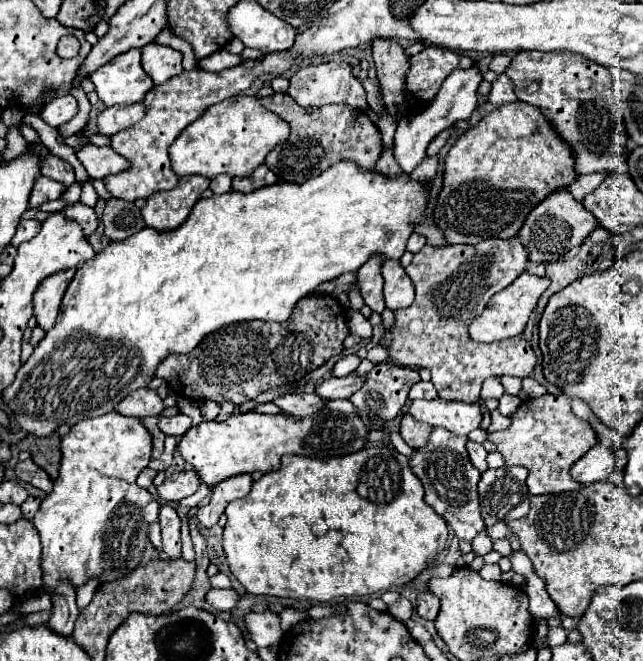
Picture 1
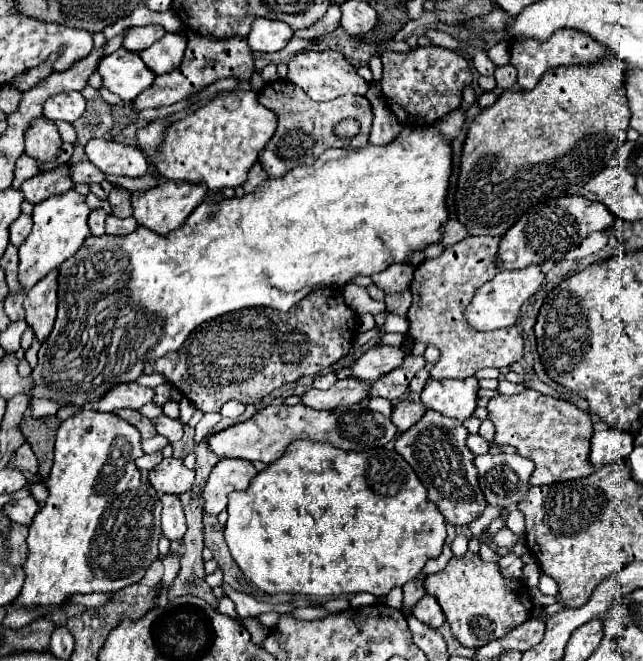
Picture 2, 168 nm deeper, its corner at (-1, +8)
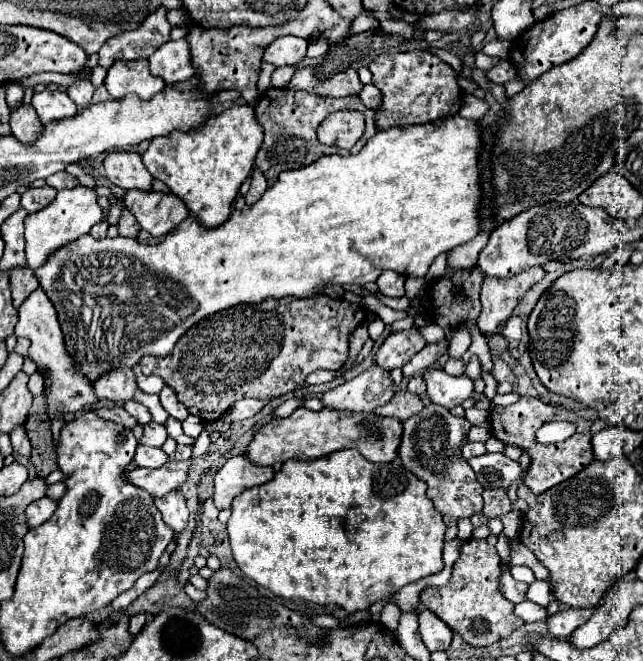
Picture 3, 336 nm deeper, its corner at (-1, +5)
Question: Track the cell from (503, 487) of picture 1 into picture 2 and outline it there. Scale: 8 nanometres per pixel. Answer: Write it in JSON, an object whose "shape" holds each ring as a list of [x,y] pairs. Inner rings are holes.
{"shape":[[[484,454],[476,456],[474,464],[478,468],[480,490],[490,506],[508,508],[522,502],[530,488],[530,474],[534,462],[518,454]]]}

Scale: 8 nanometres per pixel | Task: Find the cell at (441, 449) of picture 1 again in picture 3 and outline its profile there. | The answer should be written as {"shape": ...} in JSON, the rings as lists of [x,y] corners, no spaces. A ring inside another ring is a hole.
{"shape":[[[428,405],[416,417],[404,421],[404,435],[400,445],[402,465],[428,485],[428,499],[444,517],[454,523],[462,517],[472,517],[474,513],[482,511],[484,489],[476,481],[476,475],[472,473],[468,461],[460,457],[468,429],[470,423],[466,417],[454,417],[440,405]]]}

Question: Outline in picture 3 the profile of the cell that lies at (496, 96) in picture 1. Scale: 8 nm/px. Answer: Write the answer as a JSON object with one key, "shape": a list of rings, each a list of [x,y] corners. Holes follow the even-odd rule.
{"shape":[[[502,59],[502,61],[496,63],[490,71],[486,71],[486,75],[488,75],[488,79],[490,79],[492,83],[504,85],[504,83],[508,83],[508,81],[512,81],[512,79],[516,77],[516,67],[512,65],[512,61]]]}

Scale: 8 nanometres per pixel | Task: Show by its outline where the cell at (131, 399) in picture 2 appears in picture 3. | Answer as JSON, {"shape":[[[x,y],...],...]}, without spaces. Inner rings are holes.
{"shape":[[[116,369],[116,373],[104,373],[104,377],[92,385],[100,399],[128,401],[136,391],[136,377],[132,369]]]}

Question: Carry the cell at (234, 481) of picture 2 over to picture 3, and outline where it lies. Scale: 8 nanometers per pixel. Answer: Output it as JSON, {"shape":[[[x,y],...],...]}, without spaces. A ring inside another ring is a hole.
{"shape":[[[246,455],[230,457],[214,477],[214,505],[218,509],[230,509],[236,495],[272,477],[274,469],[270,465],[256,465]]]}

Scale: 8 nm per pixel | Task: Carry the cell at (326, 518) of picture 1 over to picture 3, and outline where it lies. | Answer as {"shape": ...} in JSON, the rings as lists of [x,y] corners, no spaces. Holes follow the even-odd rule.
{"shape":[[[346,449],[346,451],[336,451],[328,457],[316,459],[316,461],[286,461],[282,469],[274,475],[272,481],[266,481],[262,485],[256,485],[244,493],[240,493],[234,503],[232,503],[232,515],[228,519],[228,533],[230,533],[230,543],[232,543],[232,553],[242,569],[244,575],[254,579],[260,587],[276,593],[278,597],[284,599],[302,599],[310,603],[332,603],[340,605],[348,613],[354,613],[358,609],[370,609],[378,601],[388,601],[394,603],[394,593],[402,589],[408,583],[414,583],[418,579],[424,579],[428,575],[434,575],[444,569],[442,561],[442,545],[444,545],[444,531],[446,525],[442,523],[442,515],[434,509],[432,501],[426,497],[426,485],[420,481],[416,475],[412,475],[408,469],[402,467],[400,459],[394,459],[392,463],[372,463],[364,458],[358,449]]]}

